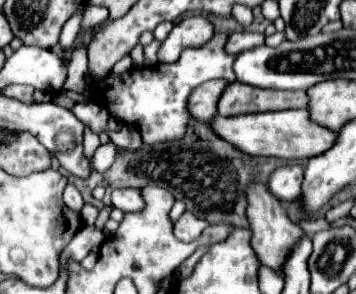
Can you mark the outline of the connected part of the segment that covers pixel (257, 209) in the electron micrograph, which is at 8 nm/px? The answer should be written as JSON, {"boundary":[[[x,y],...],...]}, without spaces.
{"boundary":[[[251,183],[247,189],[247,201],[249,201],[247,219],[249,219],[251,231],[253,231],[253,243],[251,245],[253,245],[259,261],[265,267],[273,269],[279,277],[283,277],[283,265],[289,259],[291,251],[295,249],[295,243],[299,243],[301,237],[305,235],[305,231],[287,217],[285,207],[269,193],[269,189],[265,185]]]}

